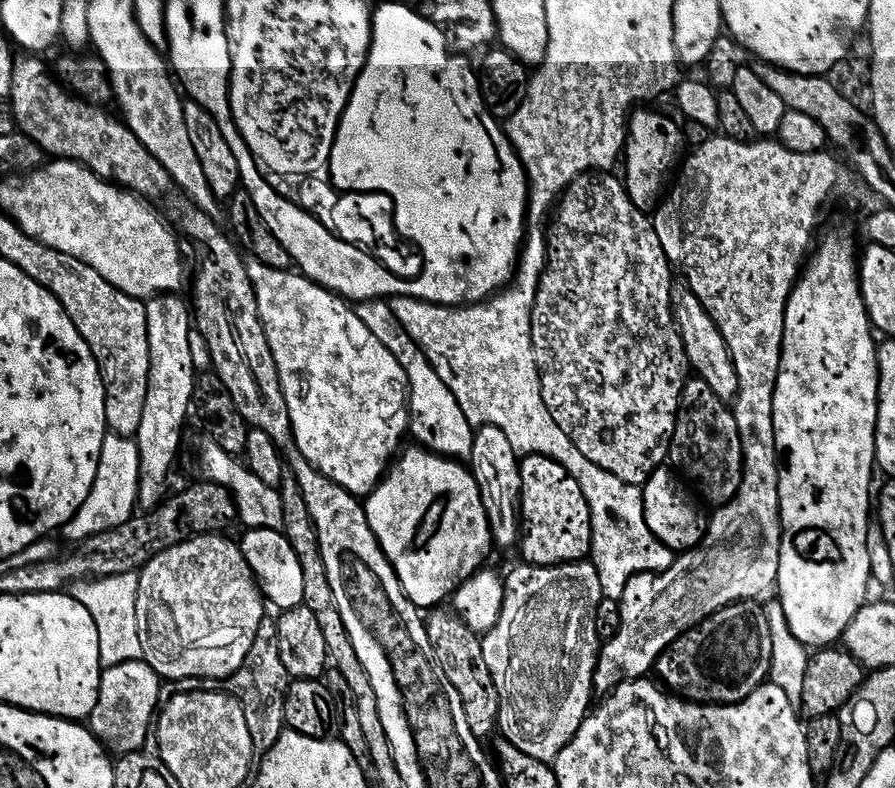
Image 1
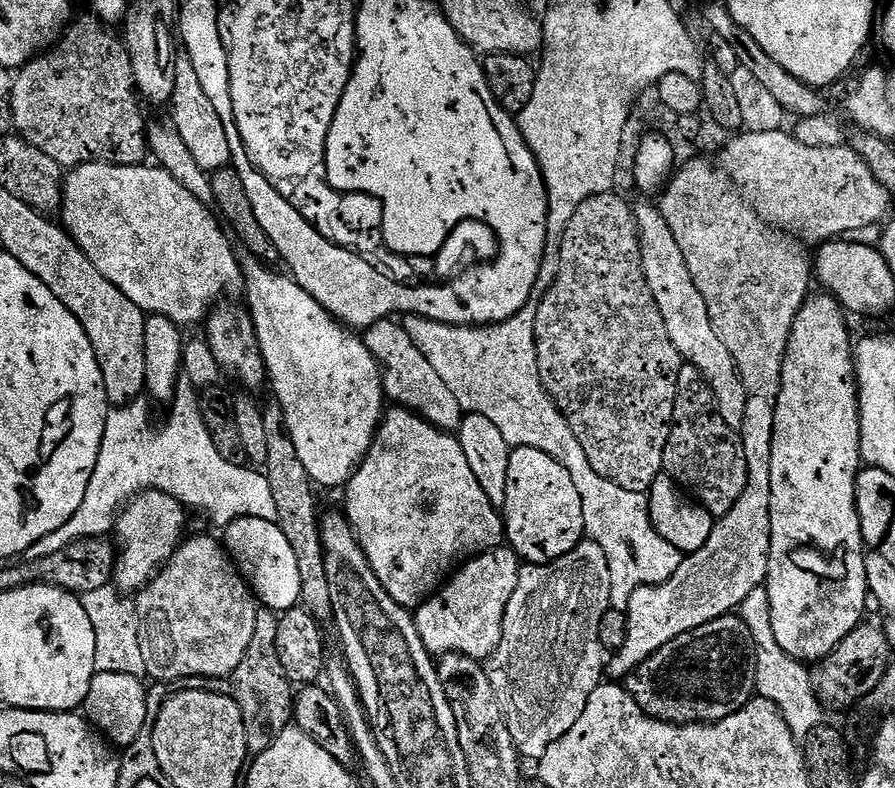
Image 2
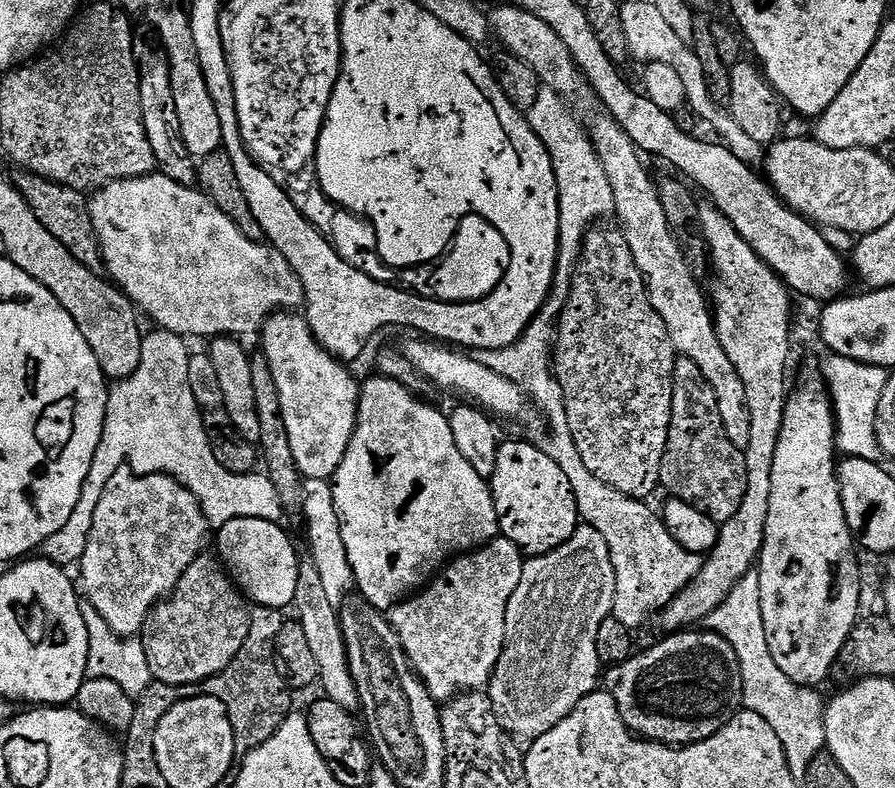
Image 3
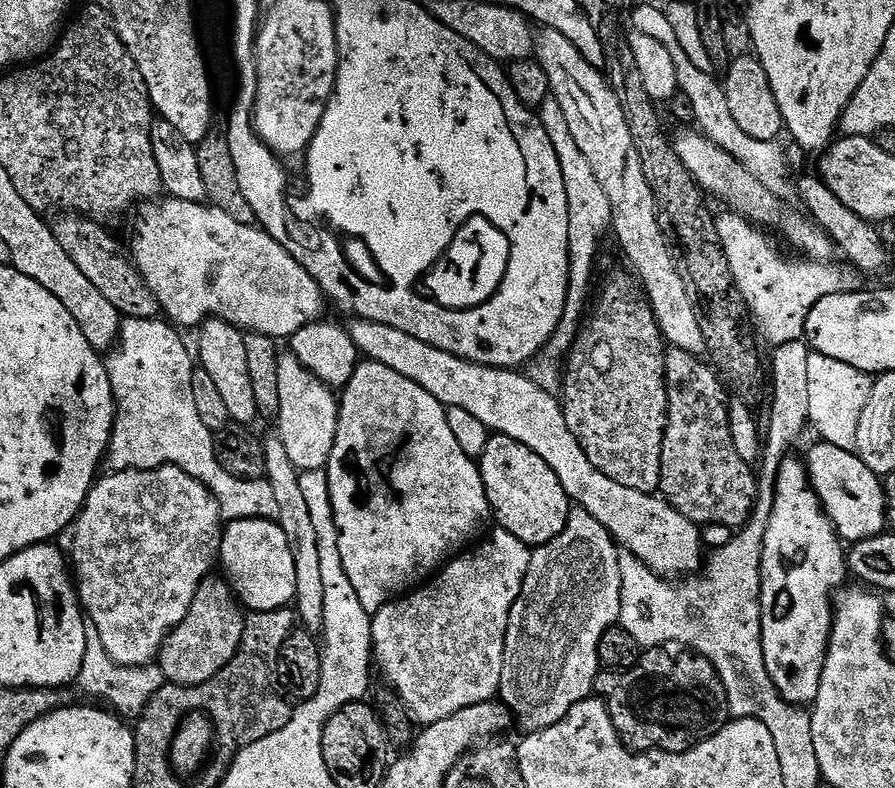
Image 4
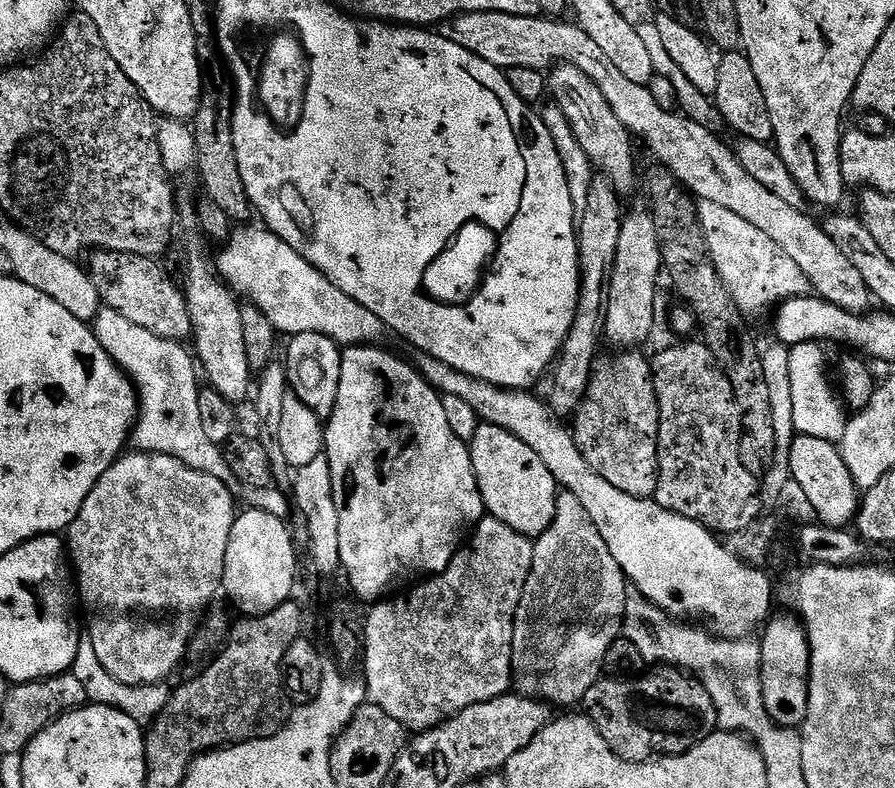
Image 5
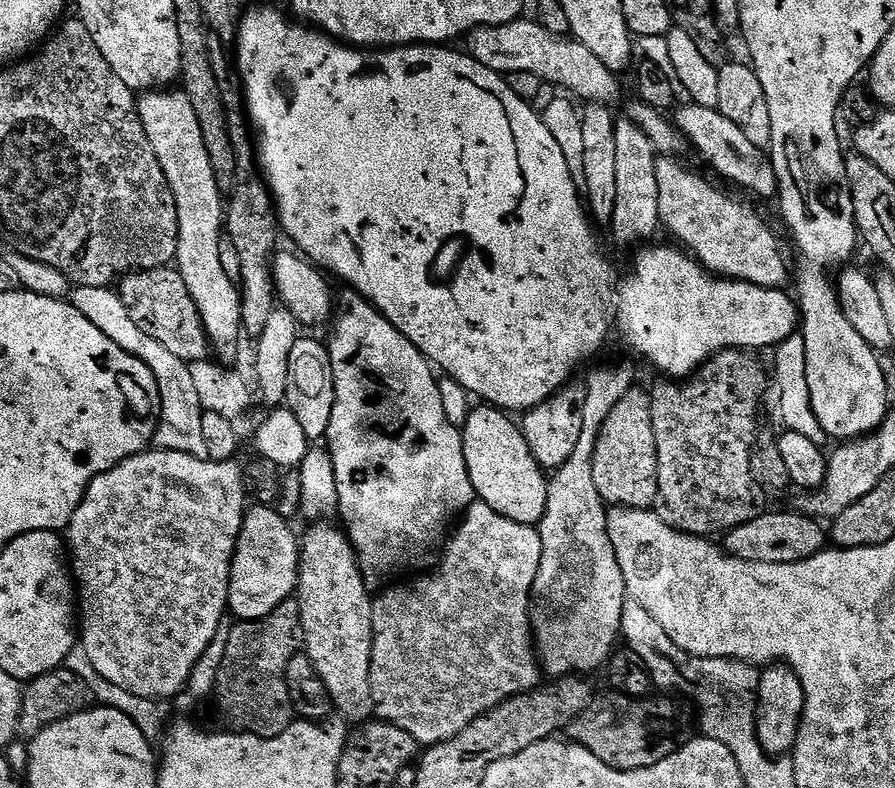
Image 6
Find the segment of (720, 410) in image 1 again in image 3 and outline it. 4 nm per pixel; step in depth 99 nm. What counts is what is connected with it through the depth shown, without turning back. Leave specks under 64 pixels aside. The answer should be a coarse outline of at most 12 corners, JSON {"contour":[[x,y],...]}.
{"contour":[[680,356],[660,488],[721,525],[747,485],[714,386]]}

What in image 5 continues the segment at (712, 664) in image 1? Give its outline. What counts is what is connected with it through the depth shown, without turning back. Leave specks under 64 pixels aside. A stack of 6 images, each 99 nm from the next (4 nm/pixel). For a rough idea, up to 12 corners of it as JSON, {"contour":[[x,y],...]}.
{"contour":[[671,666],[602,678],[582,708],[613,754],[680,756],[718,728]]}

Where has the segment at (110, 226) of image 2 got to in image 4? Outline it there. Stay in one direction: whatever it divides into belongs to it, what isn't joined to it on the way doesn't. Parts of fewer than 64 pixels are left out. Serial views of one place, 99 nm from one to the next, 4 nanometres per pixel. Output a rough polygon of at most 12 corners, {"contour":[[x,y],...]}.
{"contour":[[143,203],[131,255],[181,329],[280,342],[324,291],[263,228]]}

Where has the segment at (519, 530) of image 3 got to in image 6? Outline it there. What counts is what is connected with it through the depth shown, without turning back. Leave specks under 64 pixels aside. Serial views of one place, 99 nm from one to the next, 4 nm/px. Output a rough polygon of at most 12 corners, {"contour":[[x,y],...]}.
{"contour":[[476,406],[462,429],[479,503],[539,525],[549,477],[521,425]]}

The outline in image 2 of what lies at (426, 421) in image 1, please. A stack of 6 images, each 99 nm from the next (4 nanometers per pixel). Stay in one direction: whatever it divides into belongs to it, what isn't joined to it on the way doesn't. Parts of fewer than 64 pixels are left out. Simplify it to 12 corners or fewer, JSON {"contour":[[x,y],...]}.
{"contour":[[379,320],[362,339],[384,395],[455,433],[458,398],[410,342],[403,323]]}

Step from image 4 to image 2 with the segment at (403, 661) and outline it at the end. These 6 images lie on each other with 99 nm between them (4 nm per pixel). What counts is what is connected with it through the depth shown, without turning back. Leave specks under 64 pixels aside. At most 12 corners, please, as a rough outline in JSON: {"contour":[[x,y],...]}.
{"contour":[[489,548],[415,609],[436,658],[487,661],[520,557]]}

